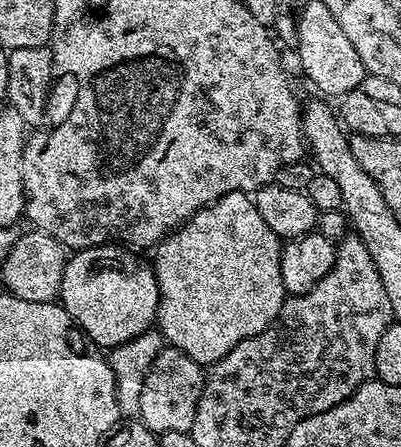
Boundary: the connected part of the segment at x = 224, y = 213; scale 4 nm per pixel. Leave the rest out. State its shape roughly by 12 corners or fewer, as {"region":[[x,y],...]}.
{"region":[[232,192],[156,245],[164,343],[208,366],[277,317],[282,241]]}

